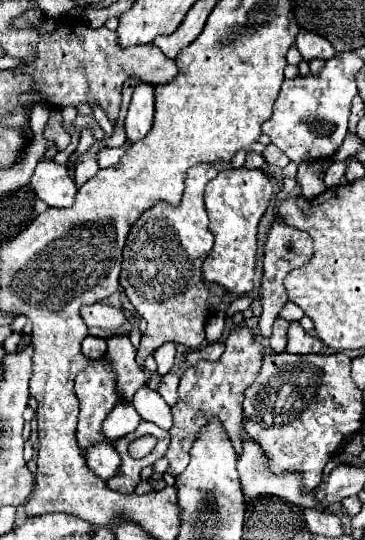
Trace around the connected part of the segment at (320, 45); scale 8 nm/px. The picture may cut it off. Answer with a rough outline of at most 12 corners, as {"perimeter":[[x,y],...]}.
{"perimeter":[[298,33],[304,61],[332,59],[334,47],[320,35]]}

